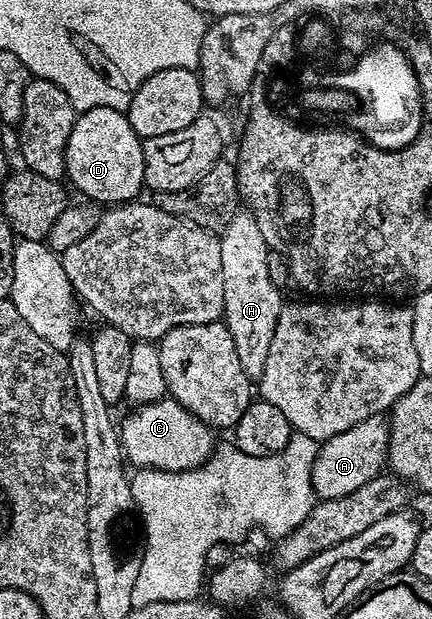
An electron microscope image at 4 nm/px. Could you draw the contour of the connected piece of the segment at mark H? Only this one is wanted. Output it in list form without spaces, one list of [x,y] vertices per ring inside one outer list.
[[[238,211],[219,236],[223,258],[223,322],[229,327],[235,342],[235,354],[239,354],[239,366],[250,378],[259,378],[263,366],[267,366],[267,350],[271,350],[271,338],[275,335],[275,322],[283,307],[282,289],[271,282],[267,258],[271,249],[261,234],[255,218],[248,211]]]

